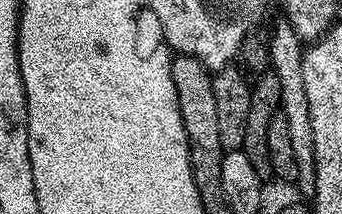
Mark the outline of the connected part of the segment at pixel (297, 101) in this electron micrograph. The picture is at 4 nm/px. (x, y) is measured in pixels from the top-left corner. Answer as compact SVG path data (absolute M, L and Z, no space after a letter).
M279 19L275 25L272 25L270 34L270 69L276 75L276 79L280 79L280 116L288 119L288 132L292 142L294 157L296 158L296 171L298 172L298 180L296 188L303 193L303 198L313 198L316 191L316 139L312 136L312 111L308 111L308 91L304 88L304 63L302 62L302 54L304 52L304 43L296 35L296 31L290 26L289 21Z

